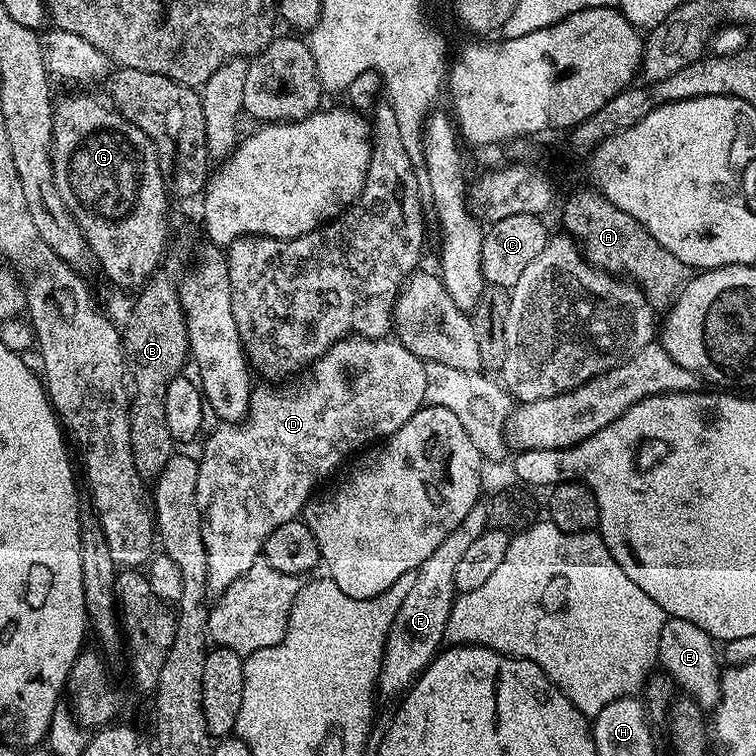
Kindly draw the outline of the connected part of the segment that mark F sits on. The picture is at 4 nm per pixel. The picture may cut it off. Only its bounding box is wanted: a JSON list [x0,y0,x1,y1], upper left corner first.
[378,502,488,697]

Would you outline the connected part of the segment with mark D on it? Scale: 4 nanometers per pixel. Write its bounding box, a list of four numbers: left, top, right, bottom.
[196,334,426,598]

